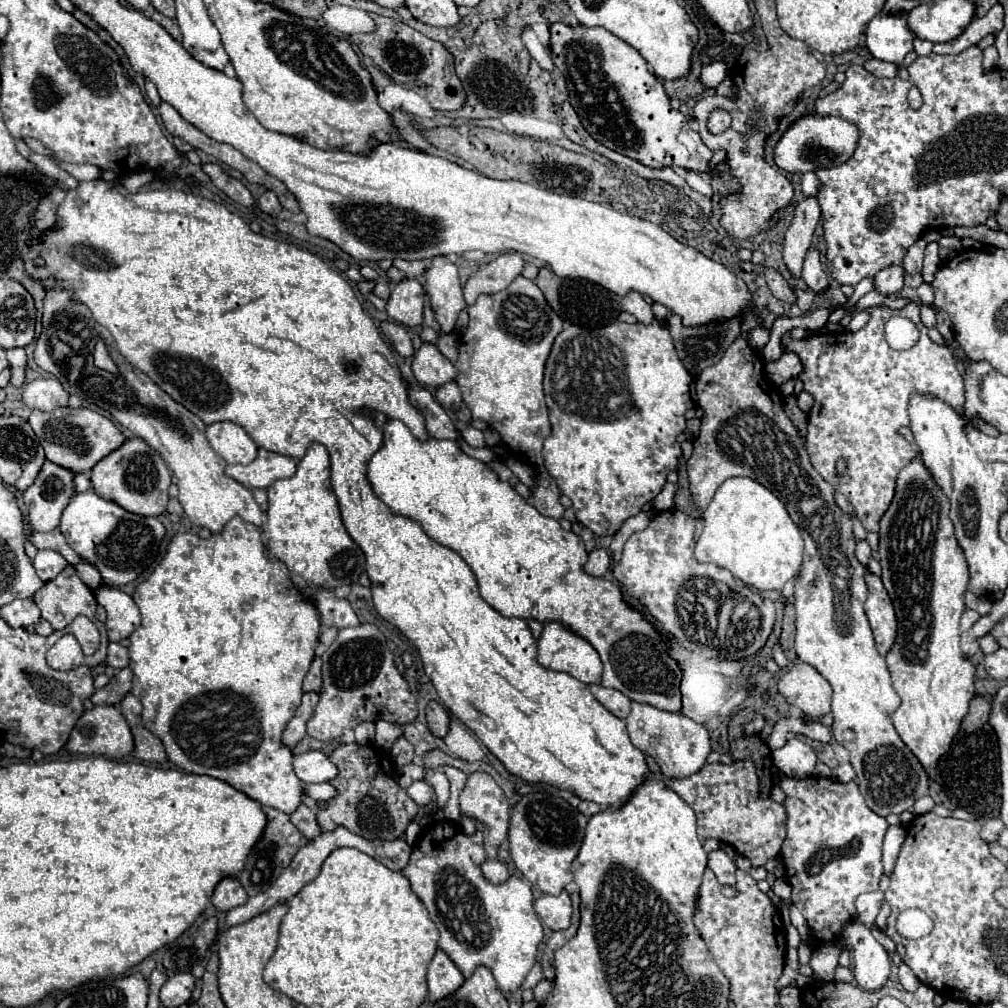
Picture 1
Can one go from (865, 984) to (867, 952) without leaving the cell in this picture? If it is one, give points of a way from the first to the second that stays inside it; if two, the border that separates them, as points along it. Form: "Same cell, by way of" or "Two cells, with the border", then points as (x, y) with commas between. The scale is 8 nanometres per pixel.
Same cell, by way of (863, 969)

